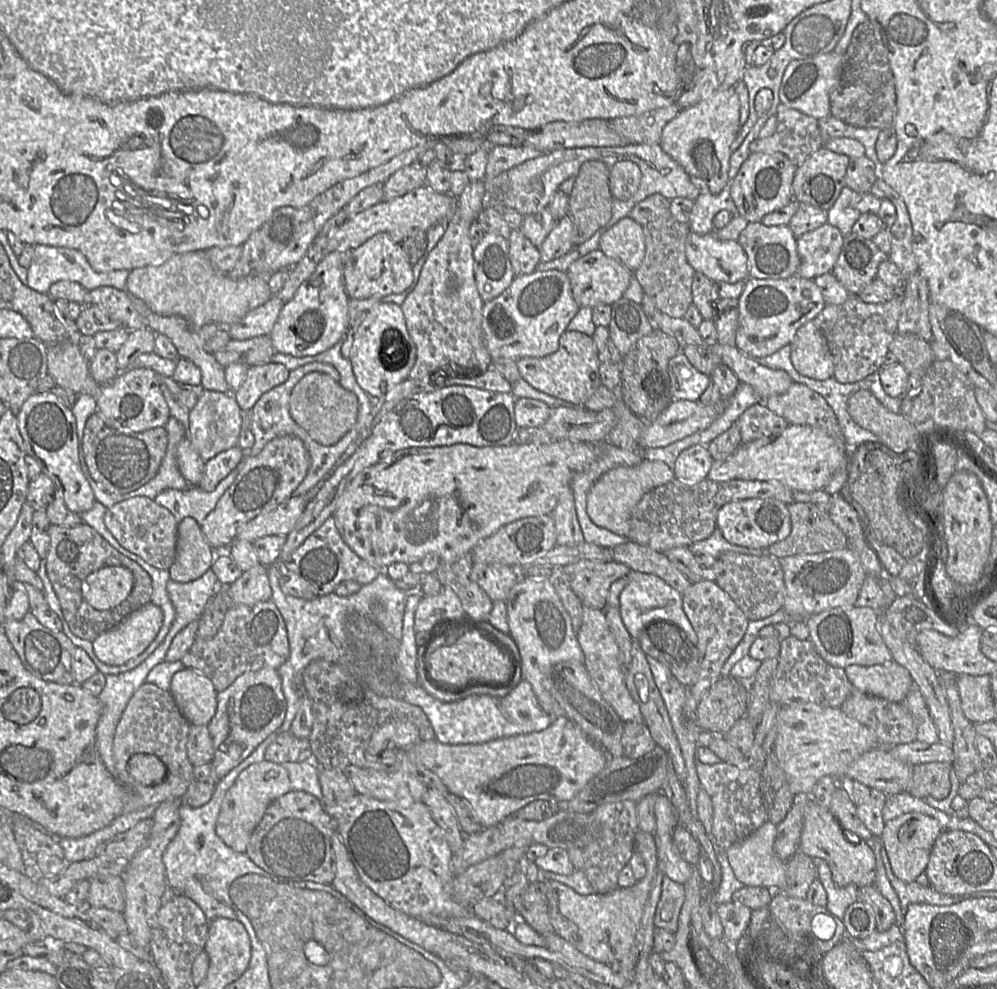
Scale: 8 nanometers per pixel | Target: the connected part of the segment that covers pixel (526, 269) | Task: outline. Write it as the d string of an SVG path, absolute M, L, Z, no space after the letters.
M513 229L507 240L509 259L515 275L528 275L536 271L541 262L540 252L521 229Z

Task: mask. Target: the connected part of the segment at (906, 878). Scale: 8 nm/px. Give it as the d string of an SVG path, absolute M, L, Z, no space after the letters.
M917 812L903 814L885 822L880 840L895 876L905 883L915 882L926 871L933 845L942 832L936 819Z

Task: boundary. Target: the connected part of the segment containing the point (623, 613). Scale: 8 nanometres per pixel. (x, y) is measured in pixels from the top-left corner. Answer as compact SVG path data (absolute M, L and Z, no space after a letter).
M631 570L627 575L627 580L628 583L619 596L619 613L632 641L637 639L639 632L650 622L655 620L670 620L686 633L694 645L697 644L697 634L682 608L682 593L652 574Z

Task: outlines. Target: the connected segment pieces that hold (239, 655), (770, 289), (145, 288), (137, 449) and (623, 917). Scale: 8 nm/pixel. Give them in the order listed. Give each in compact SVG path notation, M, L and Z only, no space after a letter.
M272 600L252 606L234 604L218 632L210 639L197 639L181 662L208 677L217 692L229 687L240 675L263 668L278 669L289 657L285 621Z
M794 275L787 279L749 278L738 298L738 329L735 346L756 359L769 356L791 343L797 330L826 307L821 290L813 279Z
M193 251L177 254L160 265L148 265L130 271L125 290L131 297L144 301L157 314L181 316L197 328L210 323L229 327L274 295L285 303L291 300L300 285L312 276L317 264L318 262L305 256L291 268L287 268L290 269L287 281L278 293L273 294L267 278L252 274L233 279L229 274L217 270L205 251Z
M98 410L86 421L81 452L92 479L110 493L127 494L152 480L159 471L168 448L168 433L164 427L135 432L109 424Z
M638 830L634 840L635 851L645 860L645 877L628 887L618 887L608 893L582 895L559 881L542 880L554 932L573 944L578 950L594 960L607 965L620 963L633 946L650 891L653 887L658 856L652 833Z

